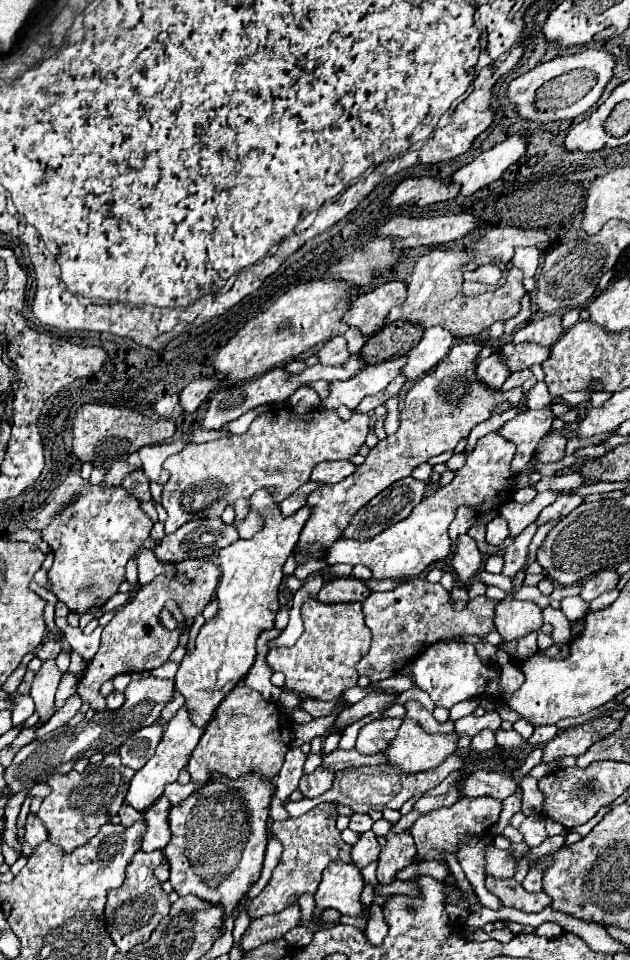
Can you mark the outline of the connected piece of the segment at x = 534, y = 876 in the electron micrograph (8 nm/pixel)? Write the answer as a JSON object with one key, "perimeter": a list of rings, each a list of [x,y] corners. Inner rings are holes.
{"perimeter":[[[546,856],[536,868],[532,868],[532,870],[526,874],[526,878],[524,878],[524,882],[522,882],[524,890],[528,890],[528,892],[544,892],[544,888],[542,888],[542,870],[544,870],[548,864],[550,864],[550,856]]]}

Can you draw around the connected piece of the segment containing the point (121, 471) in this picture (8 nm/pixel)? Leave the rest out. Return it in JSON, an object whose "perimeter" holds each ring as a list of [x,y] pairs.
{"perimeter":[[[114,460],[112,462],[112,466],[110,466],[110,470],[106,472],[106,476],[104,476],[104,482],[106,484],[120,484],[122,482],[122,478],[124,478],[124,474],[128,474],[130,470],[136,470],[136,466],[128,466],[126,462],[122,462],[122,460]]]}

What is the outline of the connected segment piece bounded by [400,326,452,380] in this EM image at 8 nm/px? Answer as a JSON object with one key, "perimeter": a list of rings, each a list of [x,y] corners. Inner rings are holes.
{"perimeter":[[[432,326],[424,330],[422,340],[408,350],[406,364],[402,366],[400,374],[406,380],[418,380],[420,376],[428,374],[452,348],[452,334],[448,334],[440,326]]]}

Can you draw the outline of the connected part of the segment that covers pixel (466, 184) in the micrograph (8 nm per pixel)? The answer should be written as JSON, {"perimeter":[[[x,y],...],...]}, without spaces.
{"perimeter":[[[514,134],[506,138],[502,144],[496,144],[494,148],[482,152],[476,156],[470,164],[458,168],[448,182],[460,186],[460,196],[470,196],[482,186],[488,186],[490,182],[498,180],[502,172],[518,162],[526,152],[526,136]]]}

